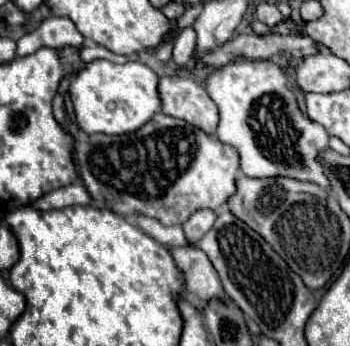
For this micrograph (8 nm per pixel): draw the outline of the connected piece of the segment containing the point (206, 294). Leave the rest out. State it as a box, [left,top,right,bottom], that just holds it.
[170,245,224,301]

